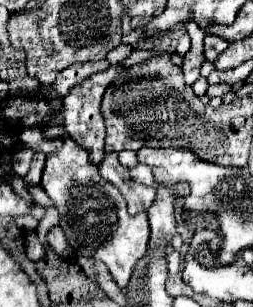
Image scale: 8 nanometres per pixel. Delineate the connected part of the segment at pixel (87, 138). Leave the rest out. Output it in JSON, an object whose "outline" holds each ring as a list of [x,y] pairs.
{"outline":[[[108,67],[106,71],[100,71],[88,79],[84,79],[82,83],[78,83],[76,87],[70,89],[70,93],[64,97],[64,125],[68,135],[88,151],[90,161],[94,165],[100,165],[104,159],[104,123],[102,123],[102,115],[100,115],[100,97],[104,95],[106,87],[112,83],[112,79],[118,77],[118,73],[122,71],[122,67]]]}

